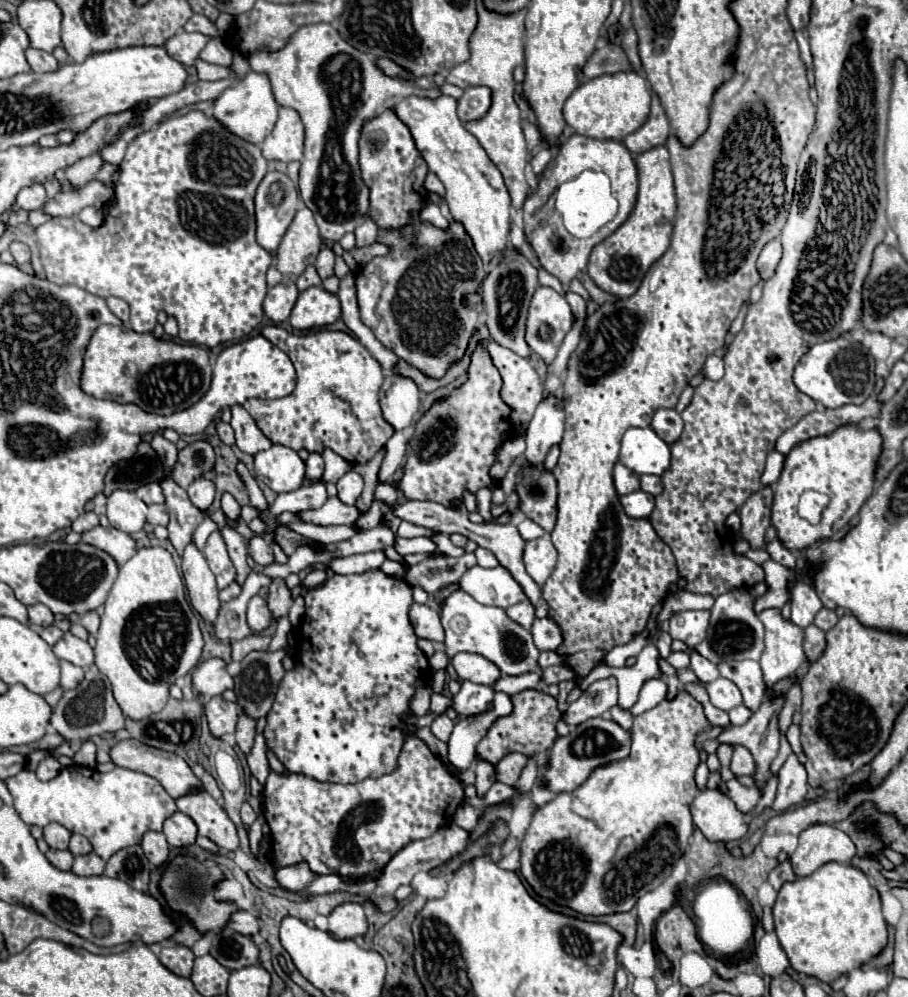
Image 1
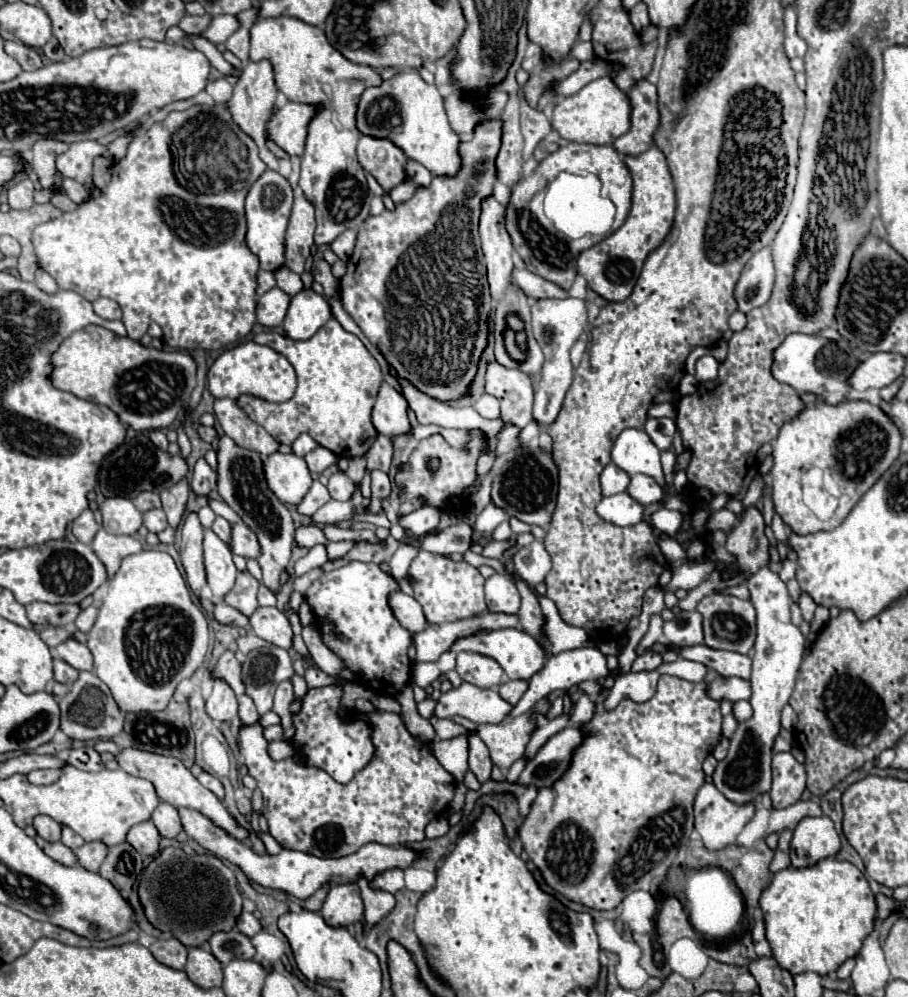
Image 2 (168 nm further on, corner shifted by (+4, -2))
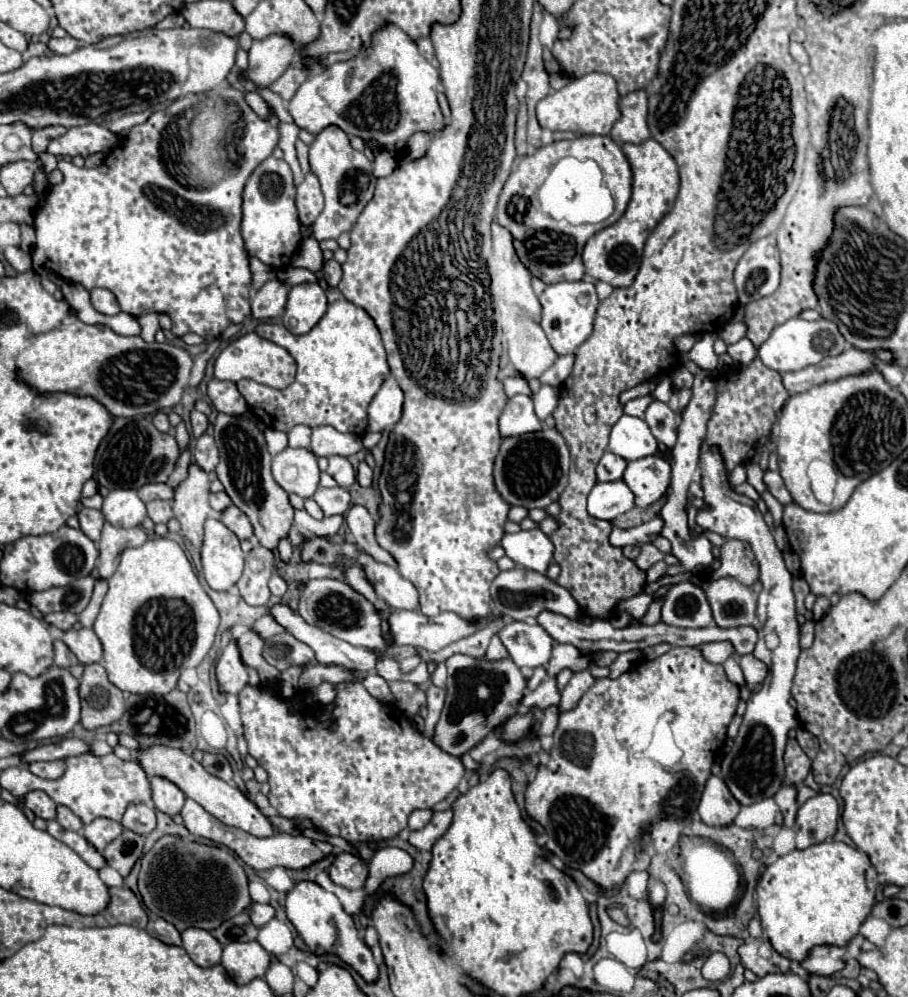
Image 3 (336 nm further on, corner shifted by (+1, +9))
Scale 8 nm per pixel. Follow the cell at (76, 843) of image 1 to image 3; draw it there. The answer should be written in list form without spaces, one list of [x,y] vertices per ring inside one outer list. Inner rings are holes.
[[[63,805],[57,807],[57,823],[61,823],[69,831],[81,831],[81,827],[83,827],[83,821],[71,809],[67,809]]]

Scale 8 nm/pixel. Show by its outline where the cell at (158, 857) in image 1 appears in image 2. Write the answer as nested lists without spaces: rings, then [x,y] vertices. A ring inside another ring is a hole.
[[[146,820],[146,822],[140,822],[128,830],[126,842],[132,844],[144,856],[156,856],[160,834],[158,834],[158,828],[154,826],[154,822]]]

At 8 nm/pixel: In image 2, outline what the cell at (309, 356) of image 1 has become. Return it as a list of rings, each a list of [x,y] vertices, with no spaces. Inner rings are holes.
[[[330,318],[326,322],[326,326],[322,326],[310,340],[304,340],[304,342],[292,340],[292,338],[288,338],[284,334],[278,334],[278,332],[260,332],[260,334],[254,336],[254,342],[256,344],[264,344],[264,346],[268,346],[268,348],[272,348],[278,354],[282,354],[282,356],[288,358],[288,362],[296,370],[298,388],[296,388],[296,394],[290,400],[280,402],[280,404],[260,400],[260,398],[250,396],[250,394],[242,394],[236,402],[248,414],[248,418],[254,420],[256,424],[260,424],[280,444],[292,444],[302,432],[306,432],[318,444],[326,446],[328,450],[334,450],[334,454],[338,454],[342,458],[364,456],[368,452],[374,436],[376,436],[376,430],[374,430],[374,426],[370,422],[370,414],[372,414],[372,406],[374,406],[378,388],[382,384],[380,364],[368,352],[368,348],[364,346],[364,342],[358,336],[346,332],[336,318]]]

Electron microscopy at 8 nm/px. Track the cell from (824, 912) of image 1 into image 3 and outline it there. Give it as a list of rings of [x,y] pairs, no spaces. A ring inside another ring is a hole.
[[[823,841],[811,845],[803,851],[795,849],[779,857],[769,865],[757,883],[757,901],[759,901],[759,919],[763,927],[763,937],[769,939],[773,949],[779,955],[785,955],[789,961],[805,961],[809,951],[817,945],[835,945],[845,947],[859,931],[861,923],[871,915],[877,893],[877,871],[869,863],[869,857],[845,843]]]

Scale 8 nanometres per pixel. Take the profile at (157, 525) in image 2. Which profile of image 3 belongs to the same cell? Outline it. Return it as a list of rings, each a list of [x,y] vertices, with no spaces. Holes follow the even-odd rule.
[[[153,501],[153,503],[147,503],[147,513],[153,519],[153,523],[167,523],[173,517],[171,501]]]

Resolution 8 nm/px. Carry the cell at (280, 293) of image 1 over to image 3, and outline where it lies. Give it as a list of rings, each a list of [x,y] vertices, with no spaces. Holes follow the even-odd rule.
[[[277,279],[265,283],[251,299],[251,313],[255,319],[281,317],[285,311],[289,287]]]

